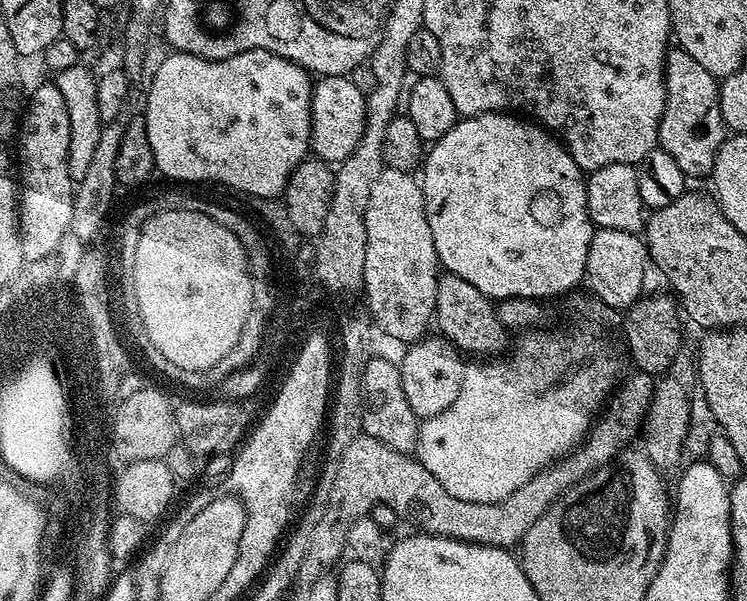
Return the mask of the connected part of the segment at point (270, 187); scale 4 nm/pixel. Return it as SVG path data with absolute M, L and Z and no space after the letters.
M175 50L167 53L169 56L161 62L153 74L152 80L146 84L146 103L143 105L142 119L146 126L146 138L150 138L150 150L155 171L174 181L178 176L185 178L212 178L218 181L229 180L238 182L238 192L252 192L259 194L280 194L287 186L288 179L295 168L302 163L310 152L312 131L310 130L310 102L312 101L313 81L309 73L293 60L282 58L270 50L246 50L242 54L234 54L225 60L207 60L194 54L186 54Z

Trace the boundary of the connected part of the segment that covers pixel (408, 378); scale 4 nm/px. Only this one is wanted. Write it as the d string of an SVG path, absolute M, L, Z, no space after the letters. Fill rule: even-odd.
M439 334L425 335L409 343L407 348L408 353L402 358L399 357L398 363L402 390L406 390L406 402L410 402L410 410L414 410L418 418L442 414L442 410L446 410L446 406L450 406L454 398L458 398L458 390L462 390L462 378L466 367L465 357L460 349Z

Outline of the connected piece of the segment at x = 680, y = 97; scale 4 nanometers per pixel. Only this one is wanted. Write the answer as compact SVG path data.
M676 46L669 51L664 60L664 85L666 86L666 106L660 123L659 147L664 148L666 154L674 158L674 162L678 162L678 170L682 170L684 177L711 177L716 155L726 139L722 110L718 106L720 86L717 77L712 76L710 70L704 69L695 58L690 58L690 54L686 54L684 48Z

